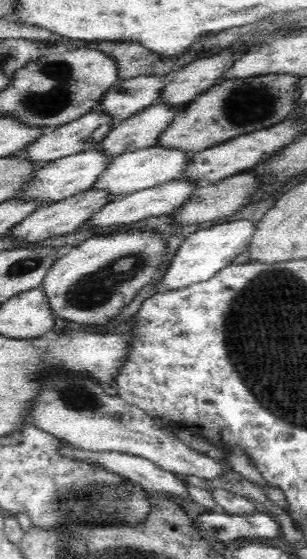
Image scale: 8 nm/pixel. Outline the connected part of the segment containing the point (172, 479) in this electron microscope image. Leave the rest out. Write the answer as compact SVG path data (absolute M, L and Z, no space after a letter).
M65 442L62 443L60 453L69 459L74 459L75 461L84 461L85 463L98 465L99 467L106 469L111 473L116 473L125 479L129 479L132 483L135 483L147 491L165 492L167 495L177 495L177 497L181 497L183 501L190 503L194 510L201 509L201 507L197 505L195 501L192 501L192 497L190 497L187 488L184 486L185 483L183 483L178 478L177 474L164 470L162 467L155 465L155 462L145 459L145 457L139 457L135 454L121 453L116 451L93 451L88 449L81 449L76 448L69 443L65 444Z

